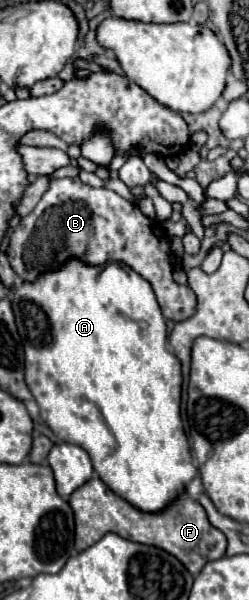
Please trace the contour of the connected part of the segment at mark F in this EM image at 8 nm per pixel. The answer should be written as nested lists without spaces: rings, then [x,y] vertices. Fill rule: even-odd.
[[[94,475],[90,481],[86,481],[82,487],[78,487],[70,495],[70,507],[74,511],[74,525],[76,525],[76,549],[84,551],[96,541],[100,541],[106,533],[116,533],[128,541],[144,543],[144,545],[154,545],[170,555],[176,555],[180,563],[192,573],[198,575],[200,569],[214,559],[224,557],[226,553],[226,537],[222,531],[210,525],[206,511],[202,505],[192,501],[188,495],[178,497],[168,509],[160,513],[144,513],[132,507],[128,501],[112,493],[106,483]],[[96,529],[96,533],[94,533]]]

